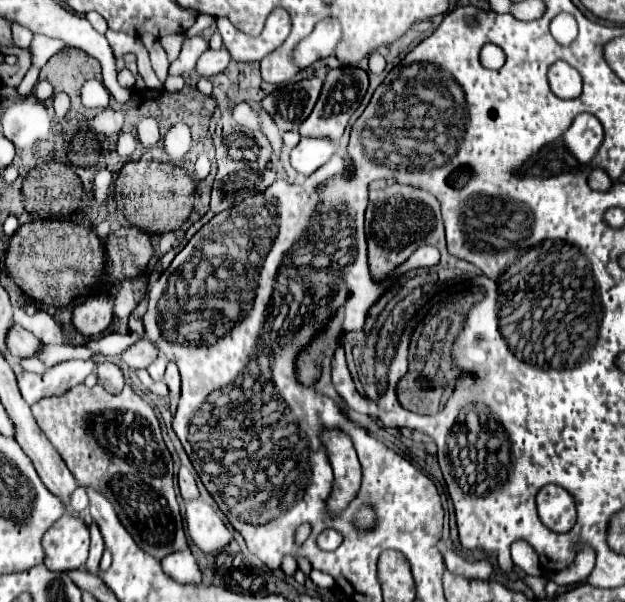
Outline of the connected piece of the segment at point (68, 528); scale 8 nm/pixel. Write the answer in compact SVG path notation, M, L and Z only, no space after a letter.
M62 515L44 535L44 565L50 571L70 571L84 567L88 559L90 533L80 517Z

